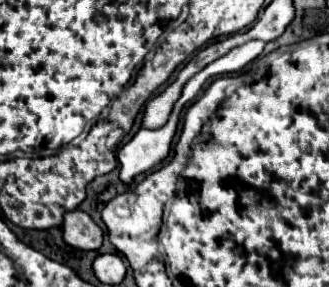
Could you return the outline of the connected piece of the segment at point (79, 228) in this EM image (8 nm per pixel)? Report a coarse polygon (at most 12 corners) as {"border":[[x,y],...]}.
{"border":[[85,211],[65,213],[63,239],[75,249],[99,249],[103,231]]}

